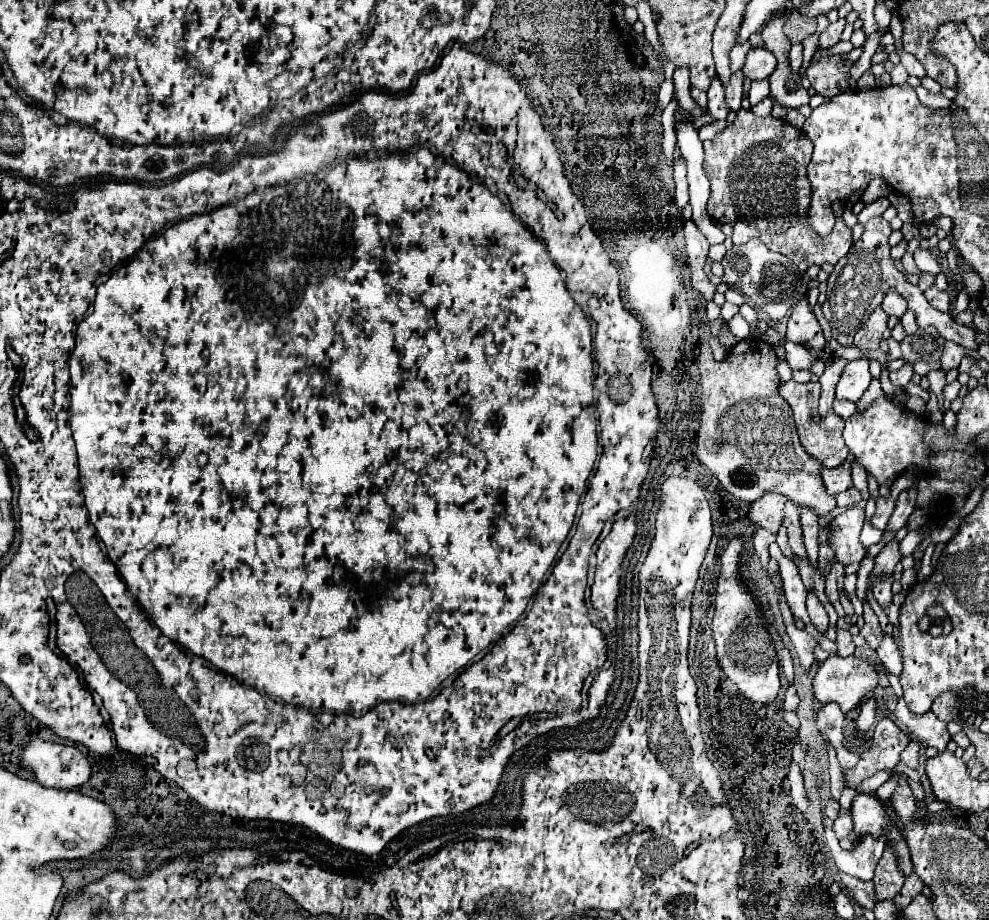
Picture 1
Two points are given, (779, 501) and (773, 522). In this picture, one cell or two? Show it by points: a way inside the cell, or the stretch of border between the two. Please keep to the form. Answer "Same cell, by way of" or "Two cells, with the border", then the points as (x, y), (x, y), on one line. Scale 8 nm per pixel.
Same cell, by way of (776, 512)

